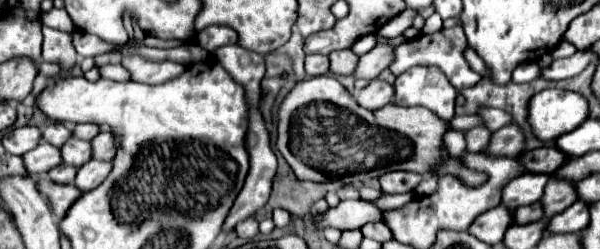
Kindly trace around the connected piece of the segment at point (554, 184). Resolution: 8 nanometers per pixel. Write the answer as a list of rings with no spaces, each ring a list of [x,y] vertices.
[[[550,179],[544,187],[544,195],[540,197],[540,205],[544,217],[550,219],[552,215],[570,207],[578,197],[574,195],[574,183],[562,183],[558,179]]]

